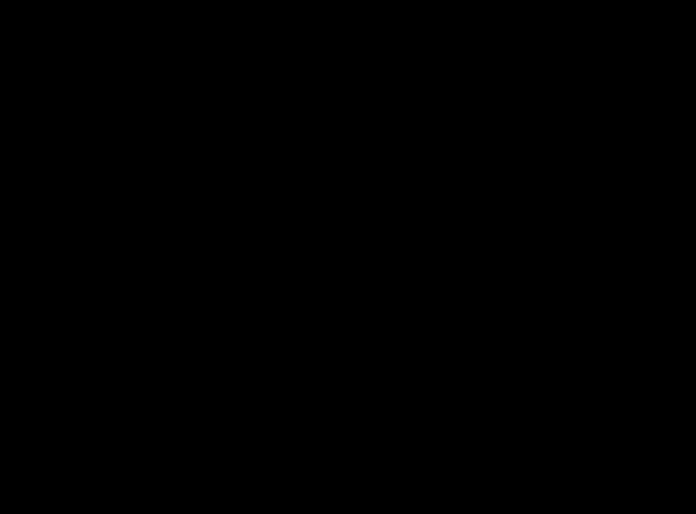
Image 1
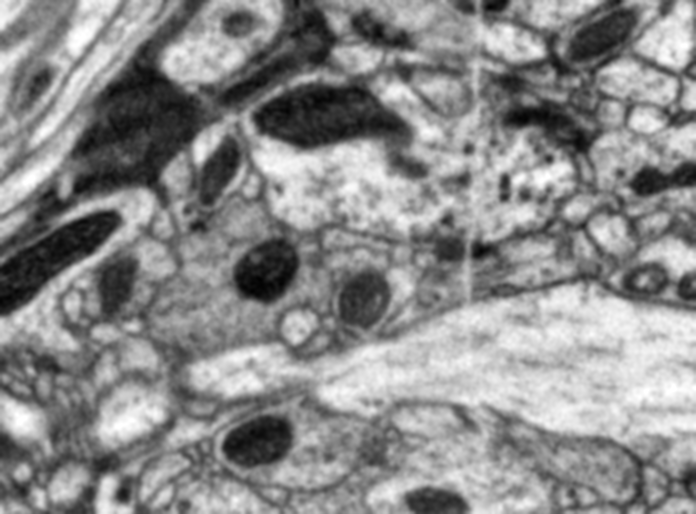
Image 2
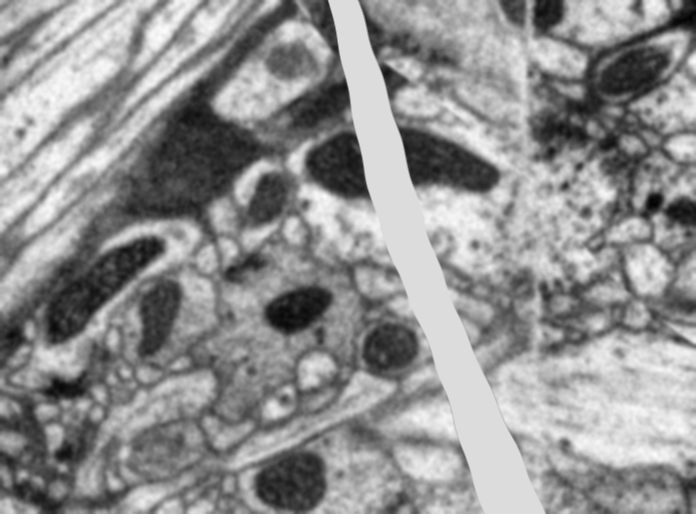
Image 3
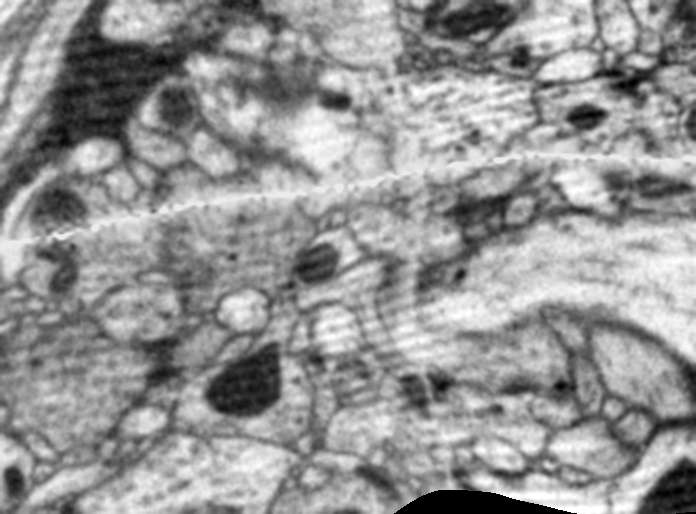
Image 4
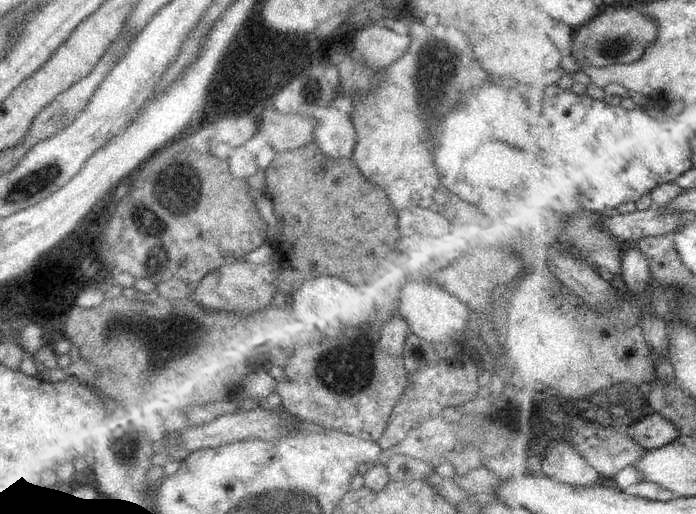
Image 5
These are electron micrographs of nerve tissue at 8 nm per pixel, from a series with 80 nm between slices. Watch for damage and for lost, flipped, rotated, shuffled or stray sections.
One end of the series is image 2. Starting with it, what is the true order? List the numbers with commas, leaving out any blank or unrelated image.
2, 3, 4, 5

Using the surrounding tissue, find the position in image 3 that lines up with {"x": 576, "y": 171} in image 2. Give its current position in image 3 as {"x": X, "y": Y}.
{"x": 612, "y": 195}

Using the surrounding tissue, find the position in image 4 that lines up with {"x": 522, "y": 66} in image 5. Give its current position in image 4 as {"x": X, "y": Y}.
{"x": 375, "y": 52}

